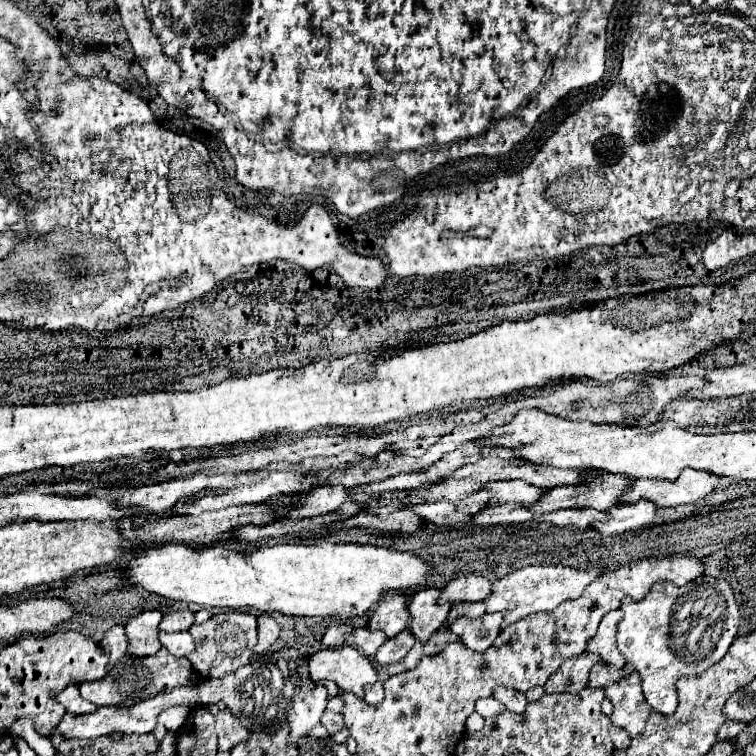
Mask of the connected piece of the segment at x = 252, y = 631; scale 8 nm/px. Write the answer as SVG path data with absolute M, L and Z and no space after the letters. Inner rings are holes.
M217 613L201 625L191 625L191 637L195 639L195 651L189 655L193 669L203 677L223 677L249 663L253 647L257 643L257 619L247 613Z

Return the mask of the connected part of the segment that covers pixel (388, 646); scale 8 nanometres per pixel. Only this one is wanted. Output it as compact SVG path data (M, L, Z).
M405 629L405 631L401 631L397 637L387 639L387 641L379 647L379 651L375 653L375 661L377 661L381 667L387 667L387 665L391 665L391 663L399 663L399 661L407 655L407 651L413 647L413 643L415 643L413 635L409 635L409 631Z

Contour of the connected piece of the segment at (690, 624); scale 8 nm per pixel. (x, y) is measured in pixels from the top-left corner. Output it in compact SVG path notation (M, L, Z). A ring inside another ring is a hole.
M701 575L683 587L657 583L641 601L625 597L621 611L623 621L617 627L619 653L625 657L625 665L633 665L639 673L647 703L663 715L673 715L679 705L675 683L681 677L699 675L721 661L731 647L739 625L733 589L723 579L707 575Z

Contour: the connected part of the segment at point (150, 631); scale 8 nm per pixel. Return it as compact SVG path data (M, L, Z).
M143 611L141 615L133 617L127 625L127 639L129 639L129 655L135 657L147 657L153 655L157 649L161 649L159 643L159 621L161 621L161 613L159 611Z

